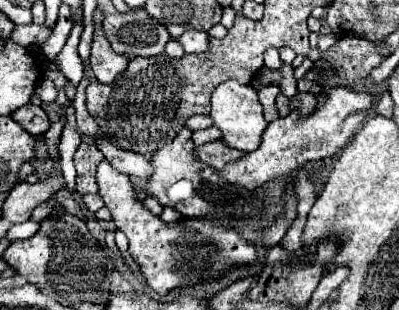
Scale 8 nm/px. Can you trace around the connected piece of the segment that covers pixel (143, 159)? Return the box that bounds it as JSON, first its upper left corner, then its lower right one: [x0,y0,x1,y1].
[95,134,154,179]

